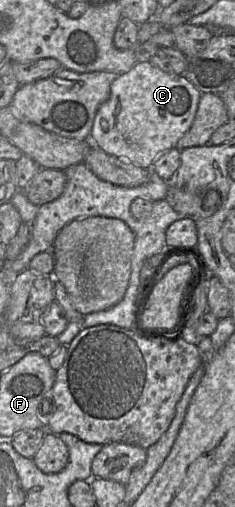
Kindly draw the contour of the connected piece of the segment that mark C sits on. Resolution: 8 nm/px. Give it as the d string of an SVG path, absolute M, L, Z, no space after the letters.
M142 58L112 82L109 98L101 104L95 115L89 140L107 154L125 159L137 167L152 169L153 161L160 154L176 147L178 140L191 127L201 94L183 75L166 73L154 66L149 58Z

